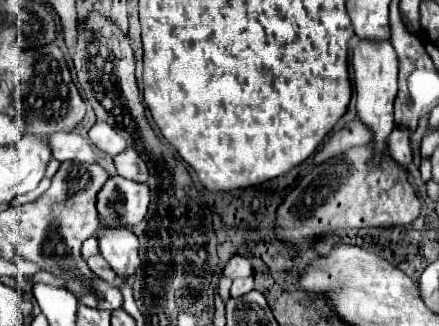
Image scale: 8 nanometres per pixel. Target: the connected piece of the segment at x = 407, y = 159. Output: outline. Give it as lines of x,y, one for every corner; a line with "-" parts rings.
393,130
393,134
389,136
389,152
391,152
391,158
401,164
401,166
409,166
413,162
413,152
411,152
411,146
409,146
409,136
411,134
401,134
401,130

